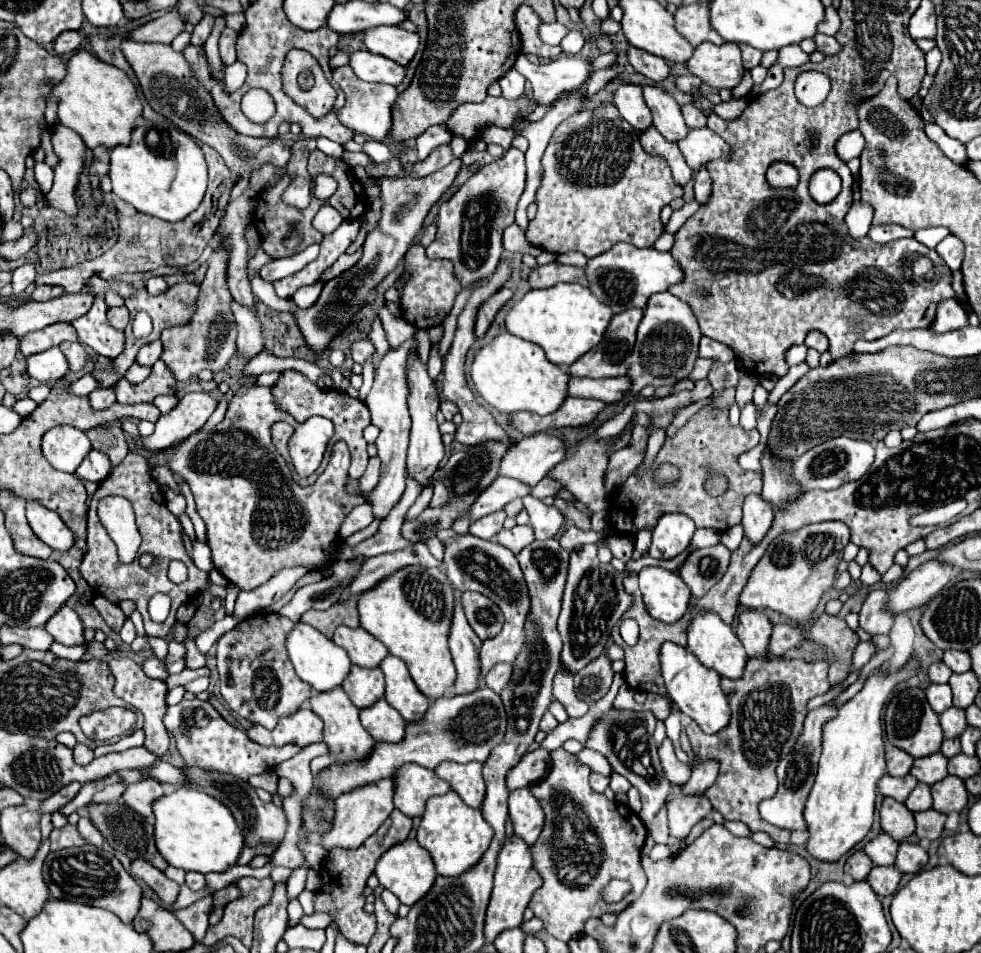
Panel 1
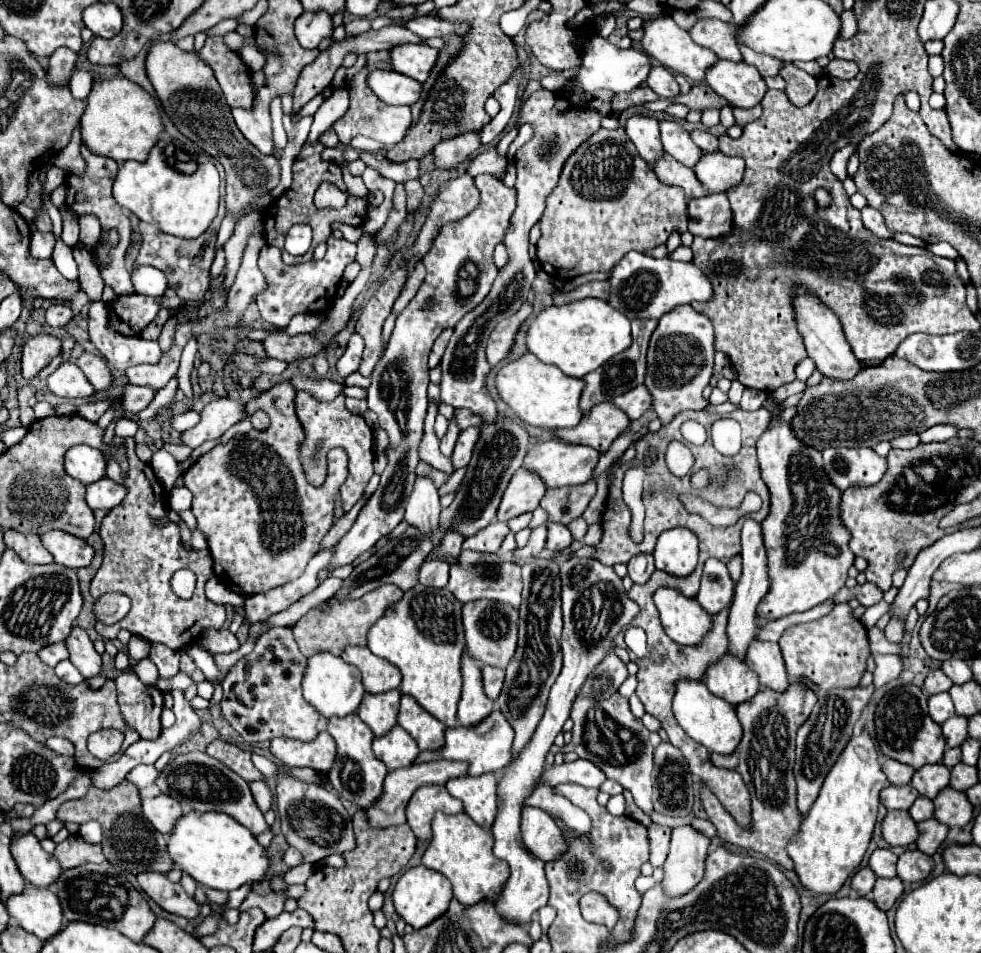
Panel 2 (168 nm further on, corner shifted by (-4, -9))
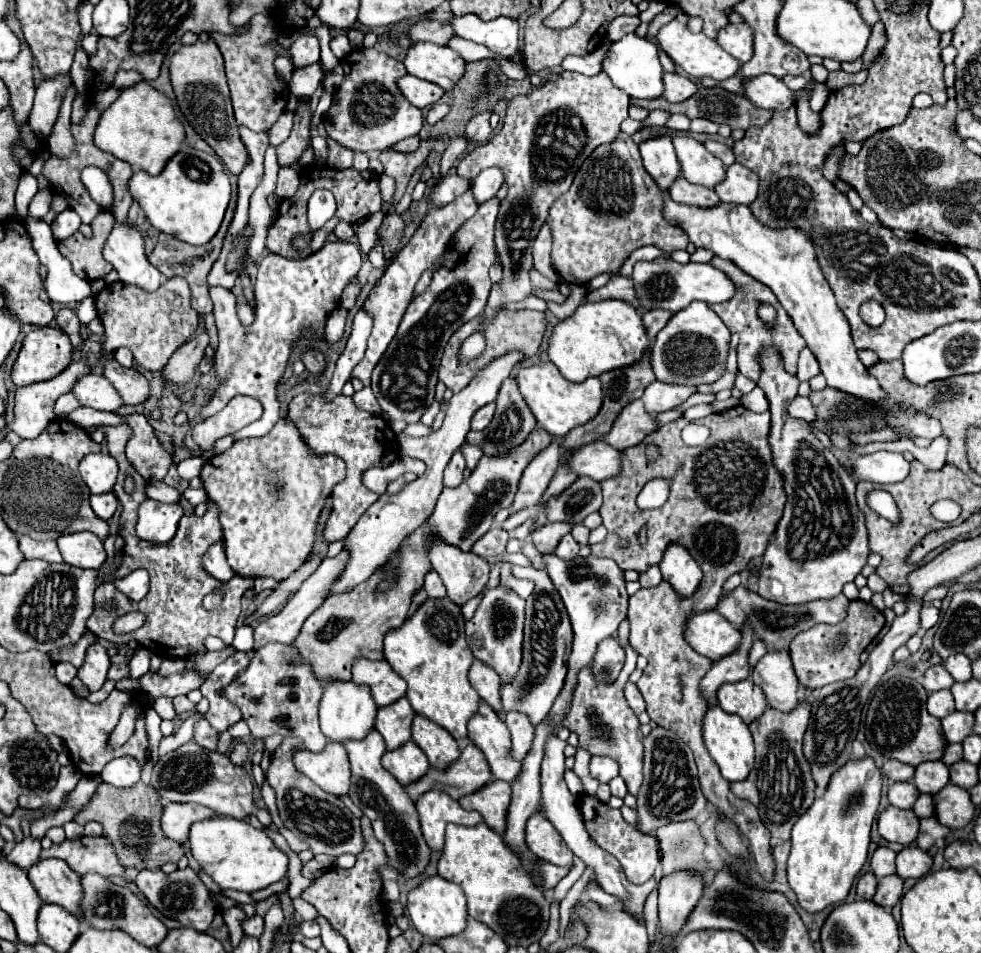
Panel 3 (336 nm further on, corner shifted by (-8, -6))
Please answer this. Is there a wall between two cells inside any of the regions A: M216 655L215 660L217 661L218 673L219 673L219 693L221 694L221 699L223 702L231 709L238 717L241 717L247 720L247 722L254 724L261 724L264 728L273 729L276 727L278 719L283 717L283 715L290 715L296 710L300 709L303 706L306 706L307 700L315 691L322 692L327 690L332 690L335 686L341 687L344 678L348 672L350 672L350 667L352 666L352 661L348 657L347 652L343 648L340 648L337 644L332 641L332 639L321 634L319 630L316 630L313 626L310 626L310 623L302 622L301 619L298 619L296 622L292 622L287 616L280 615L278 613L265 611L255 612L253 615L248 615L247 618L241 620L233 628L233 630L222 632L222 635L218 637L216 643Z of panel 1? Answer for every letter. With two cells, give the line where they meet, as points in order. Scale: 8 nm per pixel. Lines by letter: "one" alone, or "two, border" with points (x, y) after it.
A: two, border (295, 622), (285, 633), (284, 644), (286, 653), (295, 672), (314, 691)

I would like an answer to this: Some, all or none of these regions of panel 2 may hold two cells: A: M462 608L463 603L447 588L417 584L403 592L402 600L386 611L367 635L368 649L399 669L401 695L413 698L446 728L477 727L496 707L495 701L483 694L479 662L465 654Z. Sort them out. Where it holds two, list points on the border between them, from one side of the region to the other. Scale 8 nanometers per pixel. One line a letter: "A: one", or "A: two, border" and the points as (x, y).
A: two, border (465, 654), (461, 658), (462, 688), (456, 707), (456, 718), (459, 725)

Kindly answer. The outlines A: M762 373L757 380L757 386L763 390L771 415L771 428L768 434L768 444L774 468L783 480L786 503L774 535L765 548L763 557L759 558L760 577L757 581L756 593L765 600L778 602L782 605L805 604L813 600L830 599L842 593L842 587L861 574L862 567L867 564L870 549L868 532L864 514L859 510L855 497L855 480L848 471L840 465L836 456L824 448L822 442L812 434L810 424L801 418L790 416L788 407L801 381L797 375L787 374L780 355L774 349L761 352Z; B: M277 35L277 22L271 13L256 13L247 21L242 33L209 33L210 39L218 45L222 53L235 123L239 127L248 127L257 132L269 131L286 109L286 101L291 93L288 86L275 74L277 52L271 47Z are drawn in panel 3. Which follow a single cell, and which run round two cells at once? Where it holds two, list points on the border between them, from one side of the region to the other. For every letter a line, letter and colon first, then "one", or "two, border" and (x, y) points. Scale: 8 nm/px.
A: one
B: one

